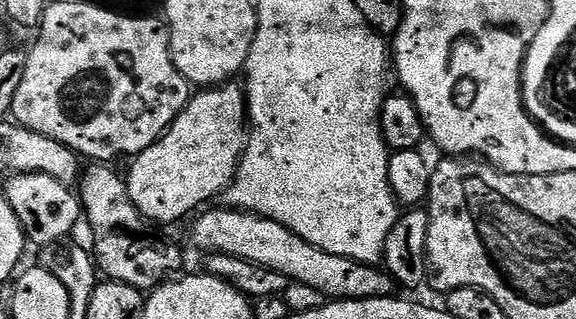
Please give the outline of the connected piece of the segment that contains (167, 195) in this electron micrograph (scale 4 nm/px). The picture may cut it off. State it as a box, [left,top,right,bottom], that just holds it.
[125,81,249,224]

